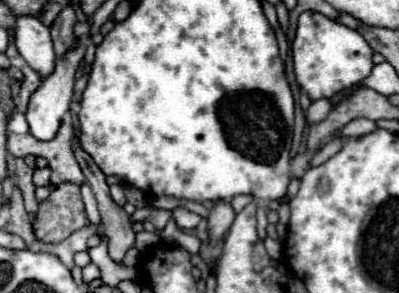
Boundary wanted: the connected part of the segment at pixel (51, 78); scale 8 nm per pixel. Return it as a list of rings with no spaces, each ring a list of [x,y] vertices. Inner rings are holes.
[[[92,19],[88,21],[78,21],[74,27],[74,37],[76,37],[76,45],[72,49],[68,49],[58,61],[54,71],[42,79],[40,87],[32,93],[30,103],[28,103],[28,111],[26,111],[26,119],[30,125],[30,133],[40,139],[40,141],[50,141],[54,139],[58,125],[62,121],[62,115],[68,111],[68,105],[72,101],[72,89],[74,89],[74,75],[80,67],[80,61],[84,59],[86,53],[86,41],[90,39],[90,29],[92,29]]]

